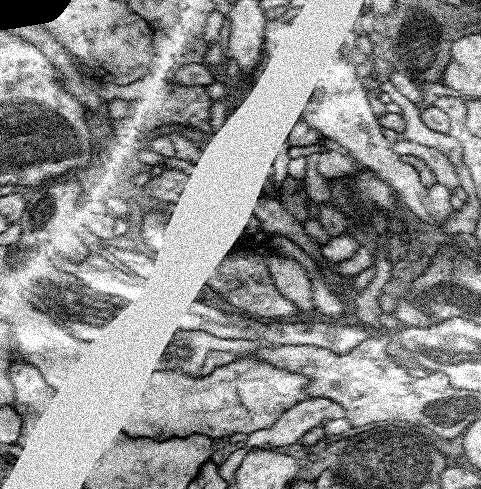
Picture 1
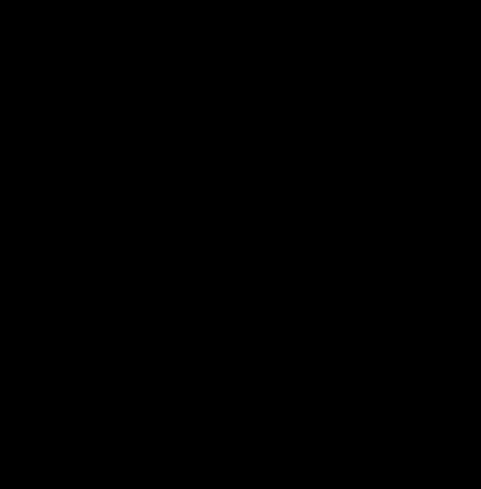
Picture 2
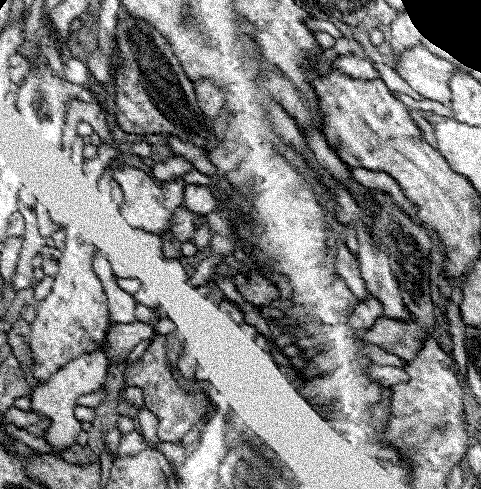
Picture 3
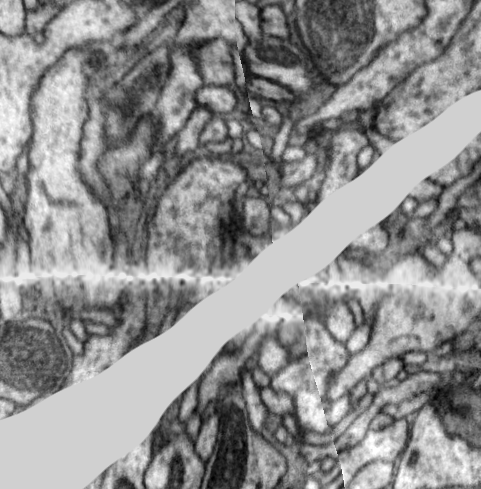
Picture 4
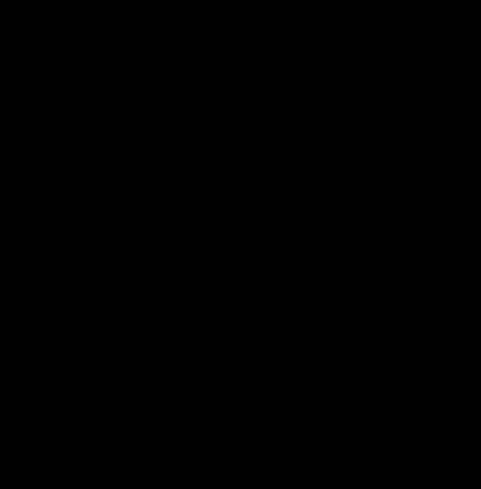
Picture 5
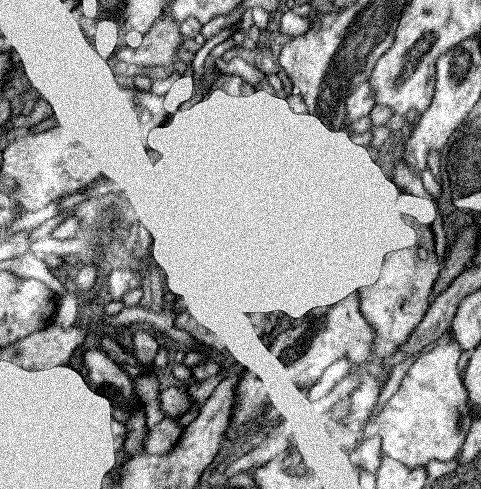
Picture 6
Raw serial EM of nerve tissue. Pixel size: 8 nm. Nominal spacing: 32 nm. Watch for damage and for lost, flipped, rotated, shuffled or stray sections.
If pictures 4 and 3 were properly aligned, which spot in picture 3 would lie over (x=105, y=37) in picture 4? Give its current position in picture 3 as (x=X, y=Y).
(x=464, y=283)

